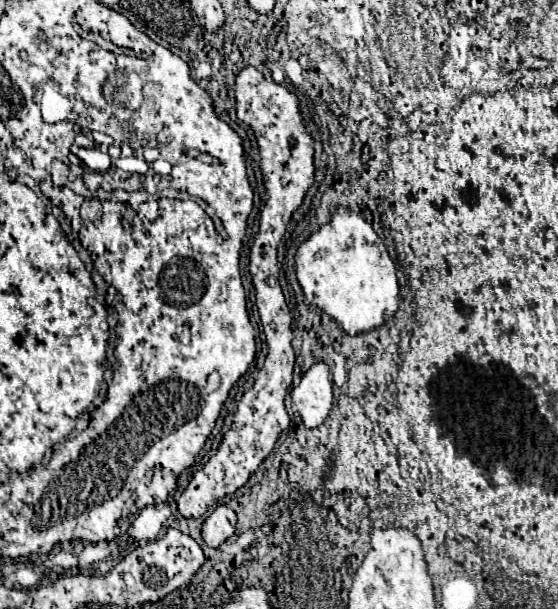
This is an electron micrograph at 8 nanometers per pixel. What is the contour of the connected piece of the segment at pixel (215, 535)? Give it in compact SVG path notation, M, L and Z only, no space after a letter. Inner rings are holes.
M218 505L202 527L202 537L208 547L220 547L226 539L234 535L236 525L236 513L228 505Z

